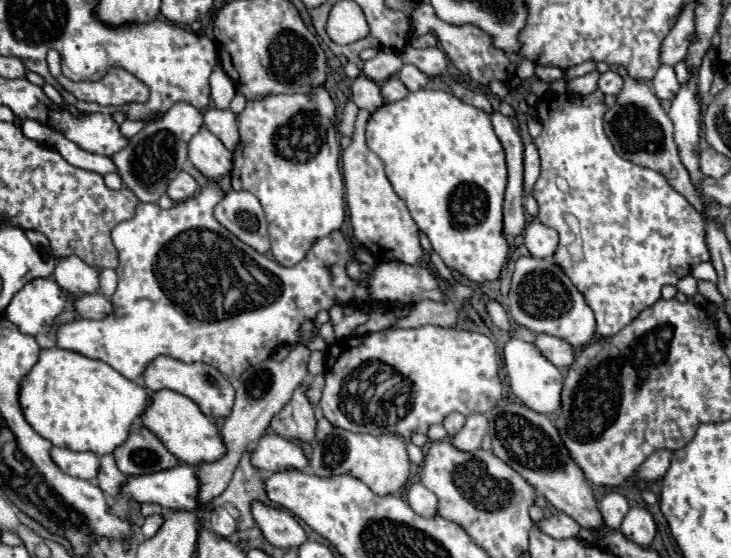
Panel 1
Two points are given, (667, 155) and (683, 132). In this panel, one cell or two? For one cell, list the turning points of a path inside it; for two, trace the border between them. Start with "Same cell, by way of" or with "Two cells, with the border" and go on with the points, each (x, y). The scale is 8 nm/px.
Two cells, with the border (667, 113), (674, 126), (674, 139), (676, 140), (677, 150), (680, 152), (681, 162), (688, 170), (689, 178), (698, 185)

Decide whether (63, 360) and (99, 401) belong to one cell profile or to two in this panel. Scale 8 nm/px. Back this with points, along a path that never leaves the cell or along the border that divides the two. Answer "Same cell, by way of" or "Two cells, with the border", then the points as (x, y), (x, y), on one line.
Same cell, by way of (83, 383)

